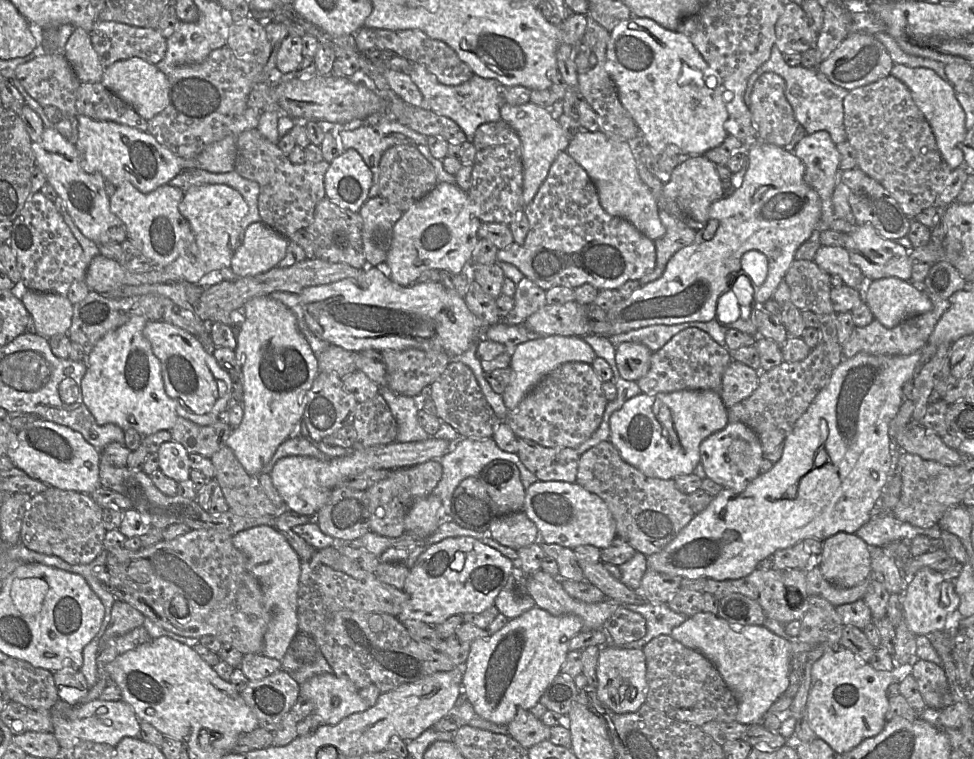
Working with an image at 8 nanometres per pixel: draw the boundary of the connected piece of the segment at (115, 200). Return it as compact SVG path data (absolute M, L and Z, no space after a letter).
M124 181L110 195L110 210L126 226L127 238L149 259L164 267L187 251L197 255L198 247L189 222L180 213L178 205L184 191L169 183L152 192L143 193L129 181Z

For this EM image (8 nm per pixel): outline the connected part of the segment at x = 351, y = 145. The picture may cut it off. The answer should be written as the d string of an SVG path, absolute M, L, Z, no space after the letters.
M374 114L369 116L364 121L364 125L353 130L339 130L338 136L345 149L356 150L363 158L366 165L372 172L372 183L379 185L379 164L384 152L395 145L411 145L419 150L419 152L432 164L434 167L438 182L455 184L455 175L447 173L443 167L442 160L434 158L427 147L427 136L420 134L409 127L401 125L393 118L382 117L383 114Z

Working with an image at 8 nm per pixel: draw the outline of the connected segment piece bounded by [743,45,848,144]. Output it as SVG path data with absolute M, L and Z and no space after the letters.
M775 45L771 49L769 59L752 73L748 79L743 96L746 106L750 106L750 96L756 80L767 72L776 73L784 79L785 96L792 106L796 120L804 127L807 134L827 131L835 144L847 140L844 126L843 100L848 94L848 90L830 82L817 69L807 69L801 65L795 67L787 65L783 59L783 54Z

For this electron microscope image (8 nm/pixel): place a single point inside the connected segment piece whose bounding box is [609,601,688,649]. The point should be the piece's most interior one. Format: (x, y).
(660, 620)

